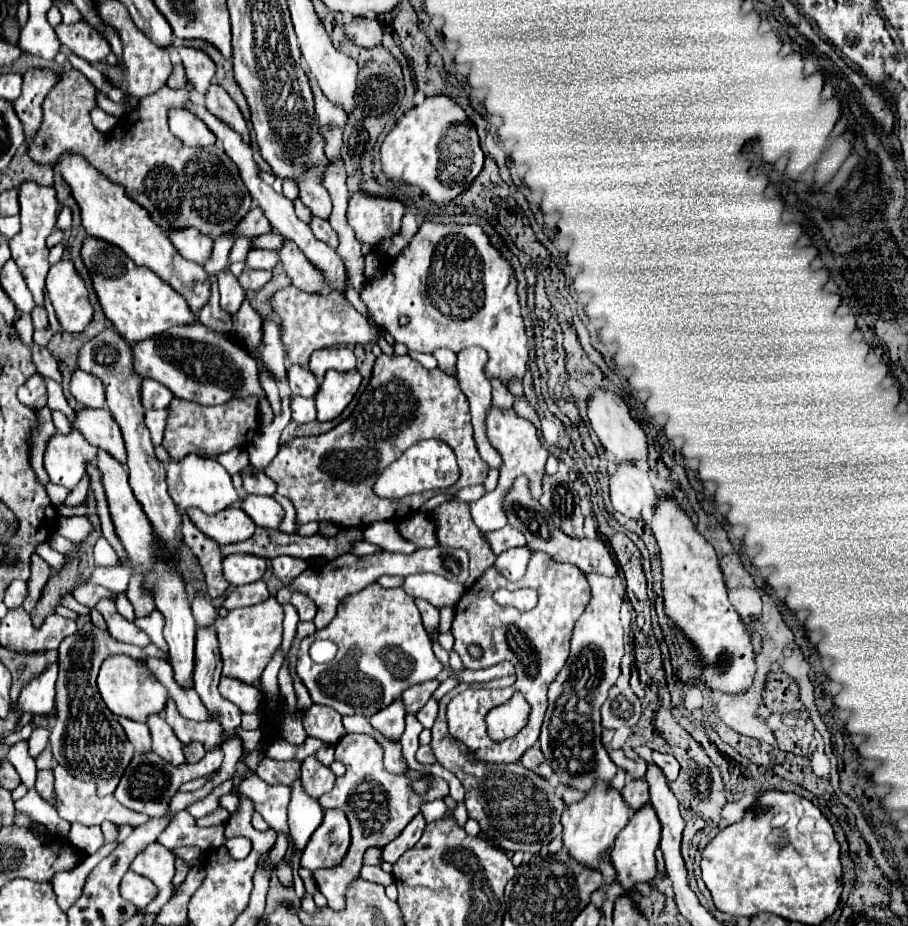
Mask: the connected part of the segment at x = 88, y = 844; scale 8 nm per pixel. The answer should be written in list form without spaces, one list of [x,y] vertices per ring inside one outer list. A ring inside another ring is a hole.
[[[77,822],[71,824],[69,840],[75,848],[88,856],[105,844],[100,826],[88,827]]]

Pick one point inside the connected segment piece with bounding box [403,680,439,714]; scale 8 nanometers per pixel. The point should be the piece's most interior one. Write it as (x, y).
(416, 697)

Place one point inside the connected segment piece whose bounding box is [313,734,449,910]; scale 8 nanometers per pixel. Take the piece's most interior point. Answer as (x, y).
(379, 805)

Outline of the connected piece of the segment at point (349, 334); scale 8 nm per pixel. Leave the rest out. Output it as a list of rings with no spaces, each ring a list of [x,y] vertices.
[[[295,286],[277,290],[271,298],[271,312],[281,322],[281,342],[285,346],[287,360],[291,364],[307,366],[311,354],[319,348],[343,346],[343,344],[363,344],[375,342],[377,334],[369,328],[367,320],[345,300],[345,296],[335,292],[303,292]]]

